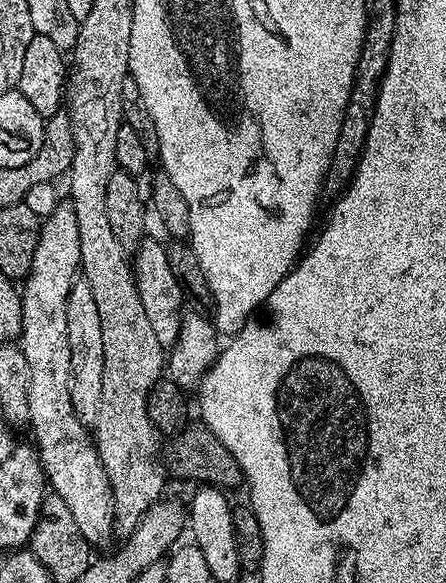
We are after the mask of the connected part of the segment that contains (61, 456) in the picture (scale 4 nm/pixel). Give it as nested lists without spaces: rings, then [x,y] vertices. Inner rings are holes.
[[[61,202],[50,216],[41,220],[41,237],[35,246],[35,254],[31,258],[29,273],[23,281],[21,293],[21,309],[23,310],[23,326],[19,337],[19,347],[27,358],[30,371],[29,404],[30,414],[28,427],[33,427],[32,443],[45,467],[45,479],[52,495],[63,498],[79,525],[83,538],[94,549],[101,548],[109,539],[114,539],[113,526],[113,491],[107,482],[107,470],[103,470],[101,456],[97,453],[96,443],[90,429],[75,414],[75,406],[71,406],[71,346],[67,342],[67,298],[71,294],[71,286],[79,278],[81,272],[81,247],[79,246],[79,222],[75,218],[72,203]]]

